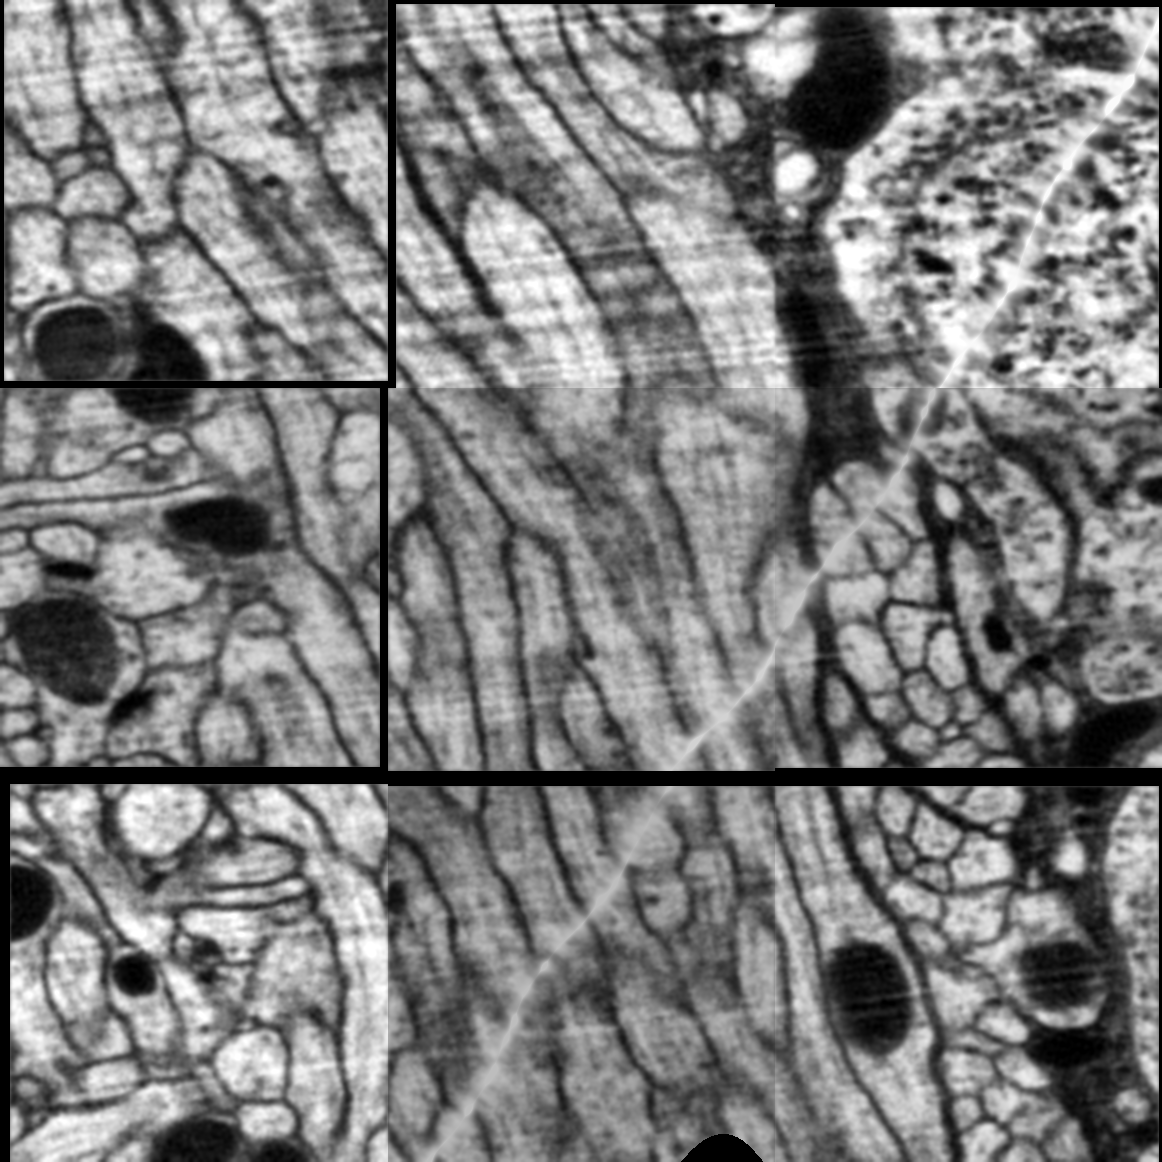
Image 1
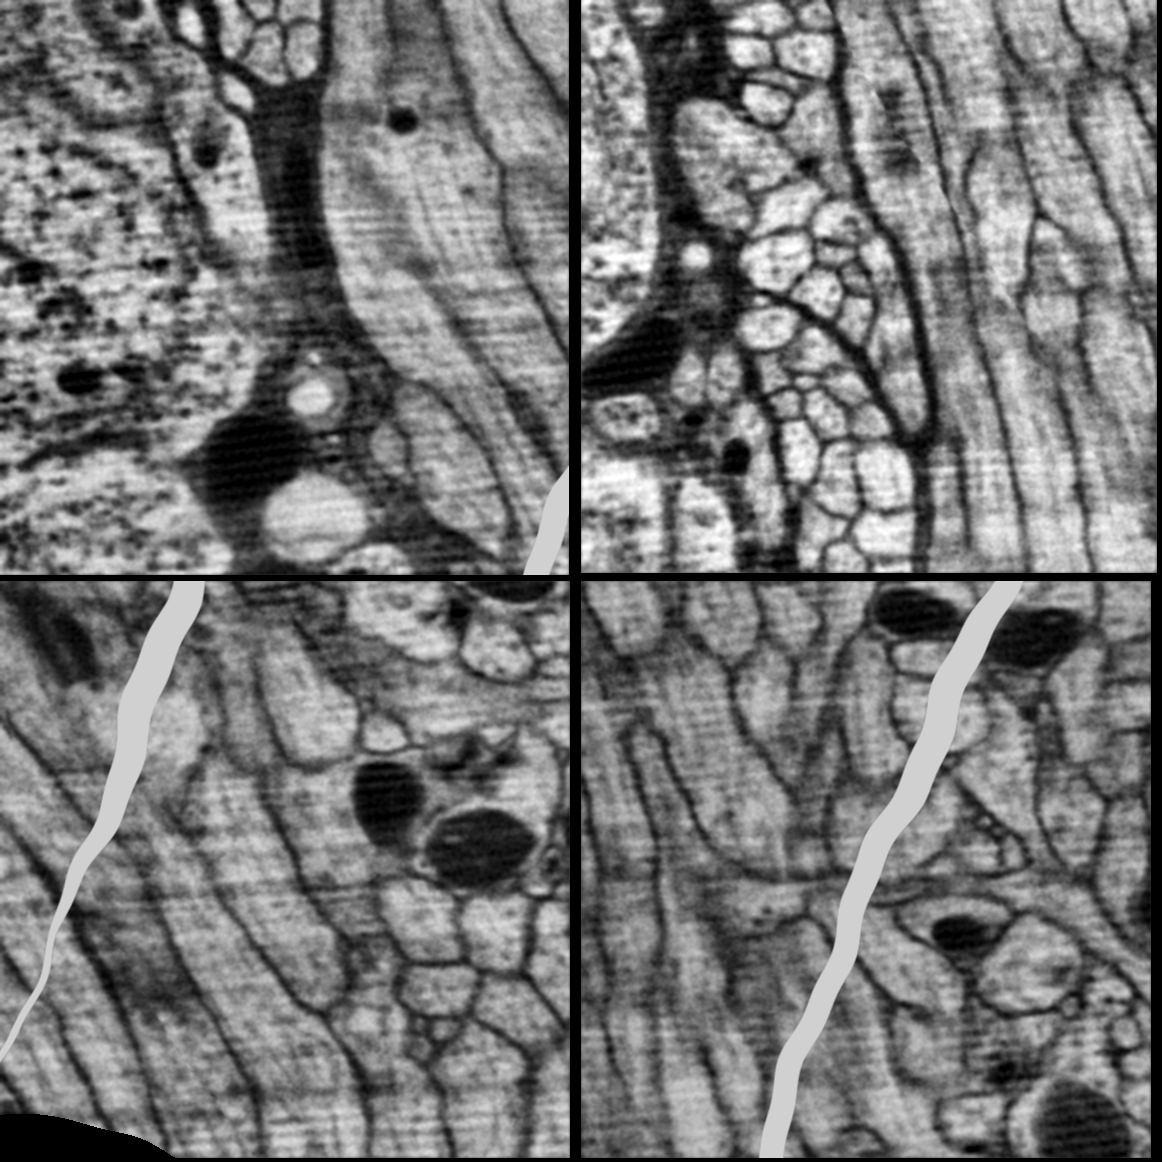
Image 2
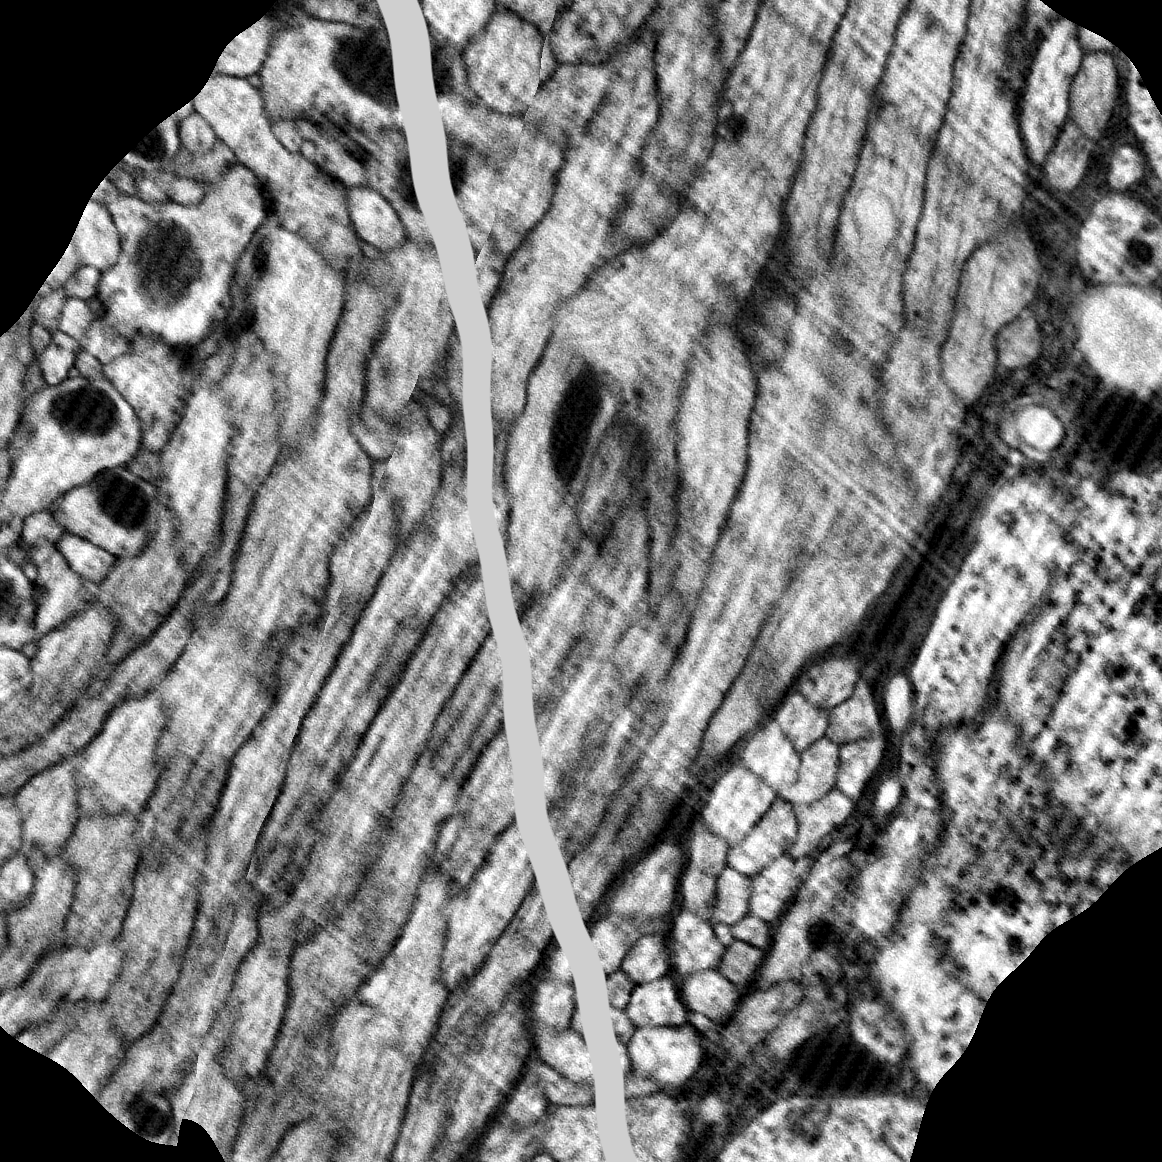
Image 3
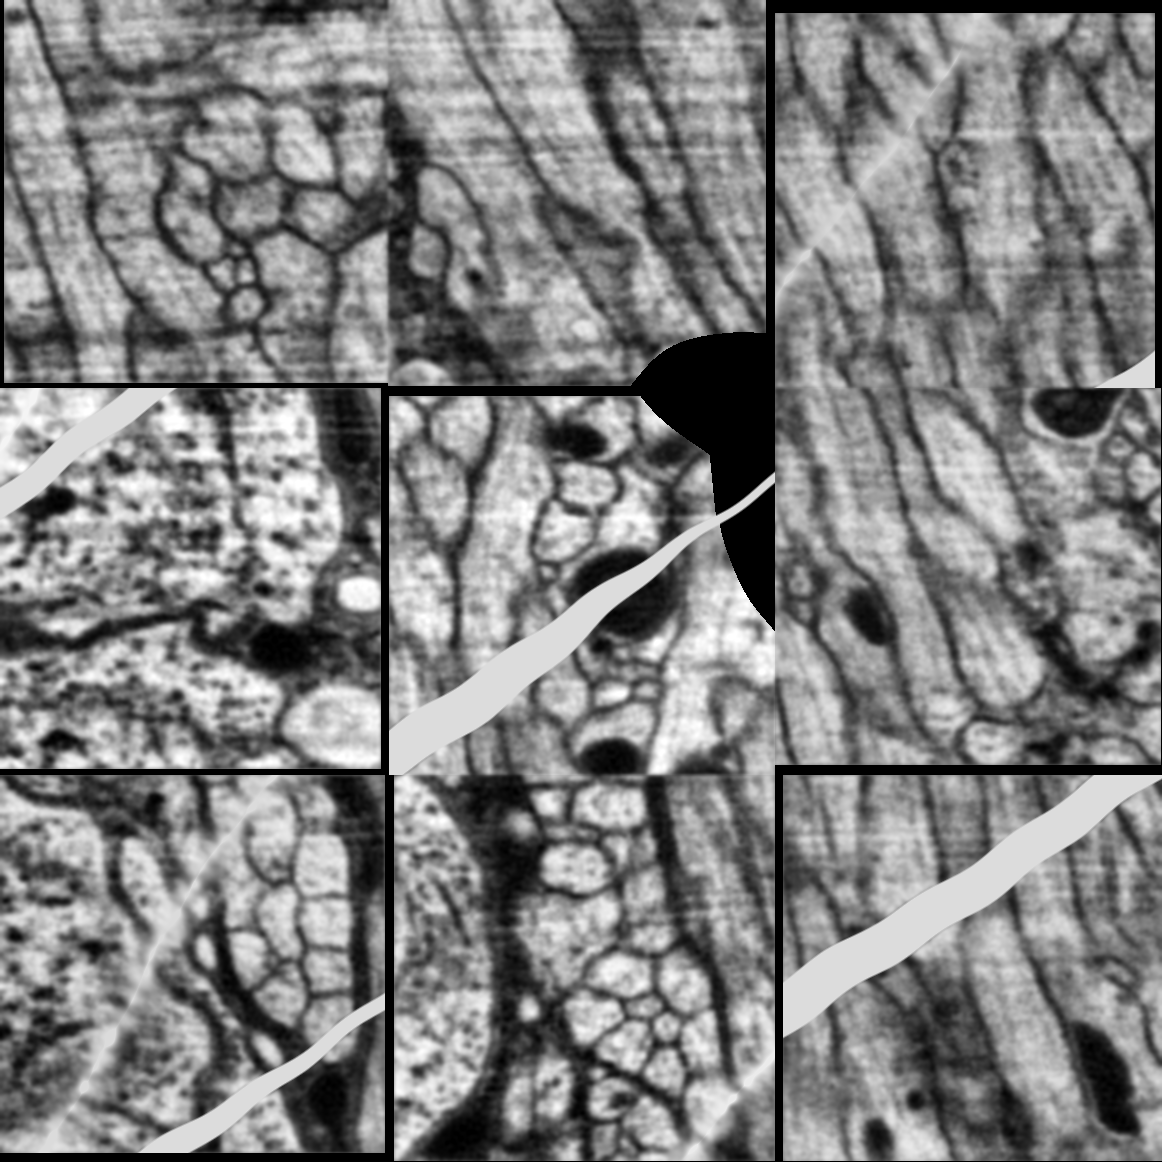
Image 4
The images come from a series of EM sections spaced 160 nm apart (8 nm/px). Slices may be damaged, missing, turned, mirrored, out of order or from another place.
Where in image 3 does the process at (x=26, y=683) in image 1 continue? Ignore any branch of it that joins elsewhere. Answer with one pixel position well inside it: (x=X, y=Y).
(x=95, y=238)

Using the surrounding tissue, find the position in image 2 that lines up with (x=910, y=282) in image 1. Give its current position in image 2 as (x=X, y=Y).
(x=197, y=278)

